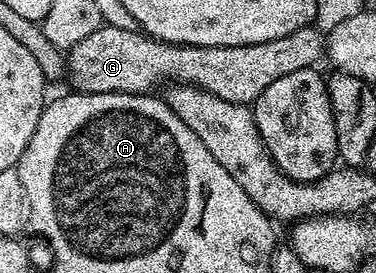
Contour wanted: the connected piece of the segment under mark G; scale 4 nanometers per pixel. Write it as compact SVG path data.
M101 26L82 42L67 49L68 76L77 93L148 94L155 84L165 82L193 84L207 92L213 92L226 102L255 105L256 99L278 78L294 74L294 70L311 68L319 56L326 52L326 36L316 26L299 28L294 34L286 34L277 40L229 48L200 48L196 44L170 44L149 38L143 31L131 32L128 28Z

